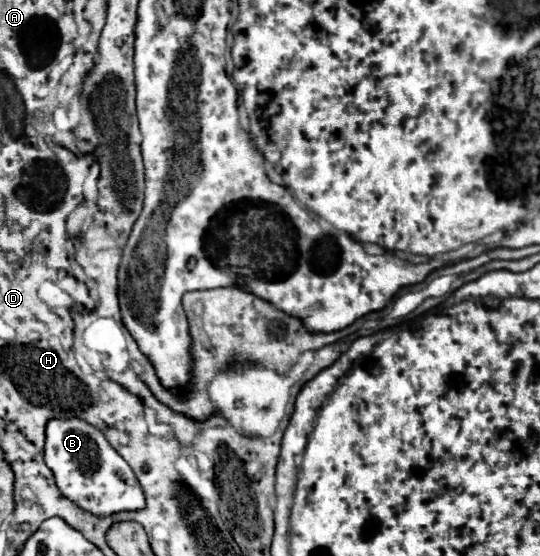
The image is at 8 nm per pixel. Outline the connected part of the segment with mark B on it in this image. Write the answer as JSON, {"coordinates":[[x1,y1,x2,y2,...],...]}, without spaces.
{"coordinates":[[54,418,48,422,44,460,46,466,54,472,58,490,78,508,98,518,146,508,144,492,128,462,108,444,98,428,80,418]]}

